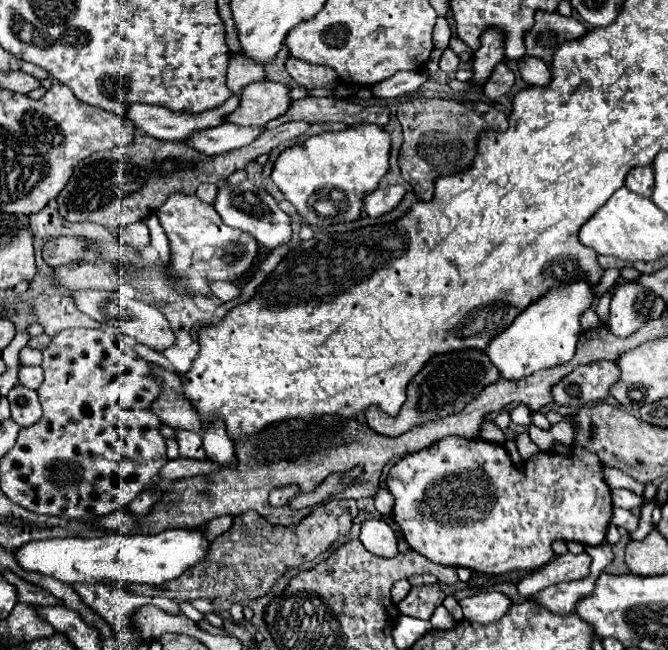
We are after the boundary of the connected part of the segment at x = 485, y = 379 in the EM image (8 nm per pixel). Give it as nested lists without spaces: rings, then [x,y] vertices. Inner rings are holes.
[[[461,349],[461,351],[441,353],[441,355],[431,357],[425,363],[425,367],[411,379],[407,387],[407,401],[401,407],[401,413],[397,417],[389,417],[385,415],[383,409],[379,409],[377,405],[371,405],[365,411],[365,419],[369,427],[375,429],[377,433],[387,435],[387,437],[399,437],[421,423],[443,419],[443,417],[463,411],[463,407],[471,403],[471,399],[475,399],[475,395],[479,395],[483,387],[495,383],[497,379],[499,379],[499,371],[491,367],[491,359],[487,359],[485,351]]]

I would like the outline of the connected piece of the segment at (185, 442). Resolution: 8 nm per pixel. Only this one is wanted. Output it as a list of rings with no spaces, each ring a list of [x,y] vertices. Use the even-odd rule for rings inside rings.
[[[177,431],[177,443],[179,443],[179,451],[183,457],[189,459],[207,459],[207,453],[203,449],[203,441],[197,433],[193,431]]]

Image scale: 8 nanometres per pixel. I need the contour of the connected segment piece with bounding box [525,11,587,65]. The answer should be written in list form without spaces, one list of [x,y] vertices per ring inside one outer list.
[[[535,13],[535,25],[525,35],[527,55],[543,59],[551,65],[555,51],[571,39],[581,39],[587,29],[573,17],[561,17],[559,13]]]

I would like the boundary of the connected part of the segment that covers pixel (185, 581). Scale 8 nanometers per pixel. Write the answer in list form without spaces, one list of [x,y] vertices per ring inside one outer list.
[[[331,499],[323,505],[313,507],[313,511],[301,519],[297,525],[273,525],[255,511],[239,515],[233,527],[221,533],[209,555],[195,567],[187,569],[179,579],[163,583],[163,587],[147,587],[143,583],[119,583],[137,595],[161,595],[173,601],[193,601],[193,599],[231,599],[233,603],[243,603],[271,591],[275,579],[291,567],[299,567],[305,559],[311,561],[321,555],[337,537],[347,535],[353,519],[357,517],[357,503],[353,499],[339,501]]]

